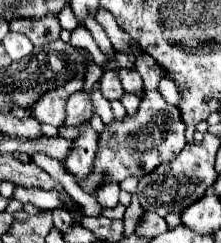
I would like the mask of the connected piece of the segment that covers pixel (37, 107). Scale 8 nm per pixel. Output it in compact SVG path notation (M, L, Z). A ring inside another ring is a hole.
M76 74L70 80L66 80L64 86L42 94L42 98L38 98L38 102L34 102L30 108L32 118L55 127L61 126L66 118L64 116L66 114L66 110L64 110L66 98L70 94L74 94L76 90L82 90L82 86L84 86L84 74Z

